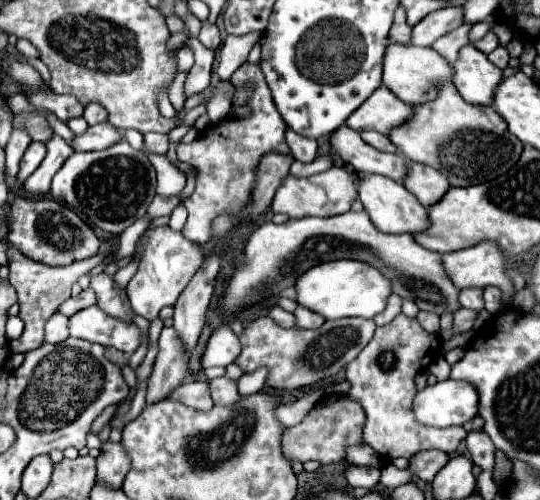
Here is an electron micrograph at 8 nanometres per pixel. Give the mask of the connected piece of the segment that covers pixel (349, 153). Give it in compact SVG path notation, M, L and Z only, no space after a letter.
M342 126L330 134L330 148L334 156L340 156L344 164L352 164L364 174L382 174L396 182L406 176L406 162L400 154L386 154L370 148L358 132Z

